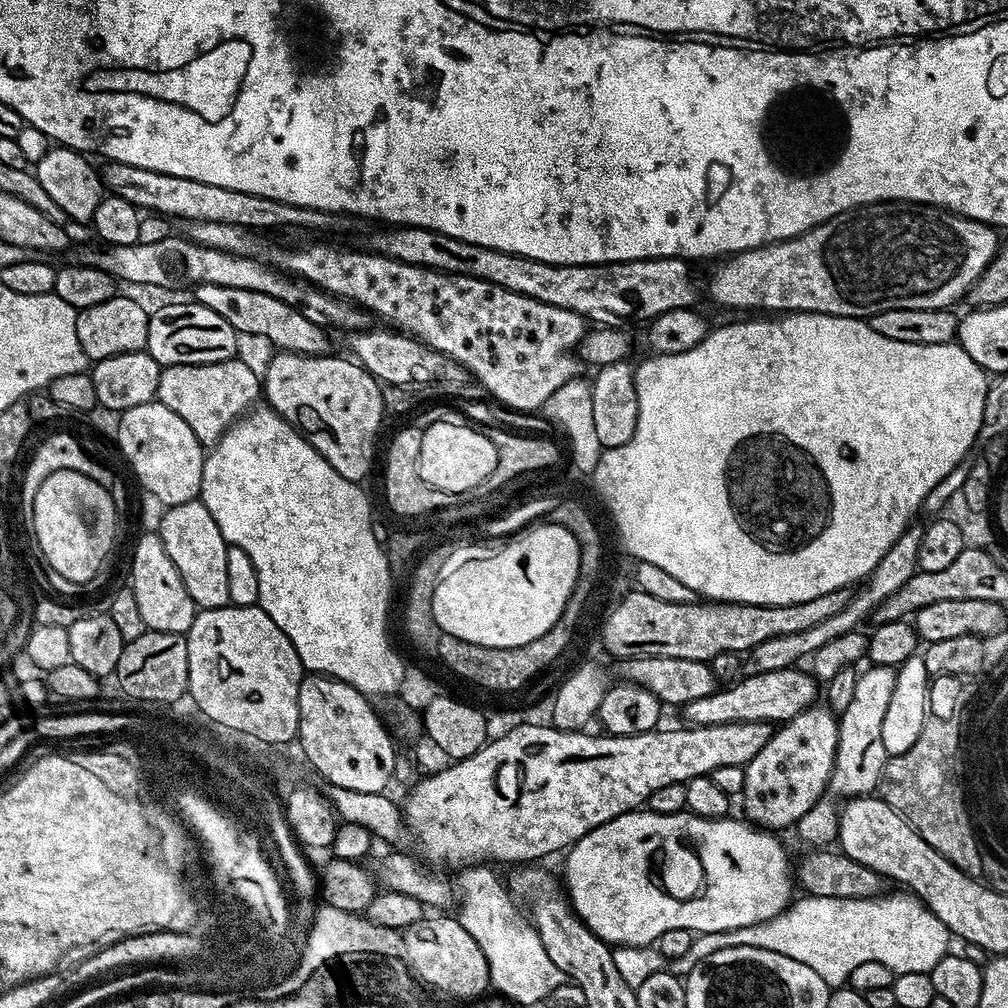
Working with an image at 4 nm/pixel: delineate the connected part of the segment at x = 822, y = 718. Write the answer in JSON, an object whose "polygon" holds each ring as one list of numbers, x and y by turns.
{"polygon":[[813,706,793,720,781,723,770,742,754,754,744,769,745,821,760,830,791,829,825,793,840,741,837,713,828,706]]}

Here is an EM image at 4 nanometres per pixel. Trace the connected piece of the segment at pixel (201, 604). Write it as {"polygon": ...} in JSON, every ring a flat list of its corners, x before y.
{"polygon":[[199,499,165,507,158,535,197,609,225,607,230,598,226,583,226,550,230,545,222,538,210,510]]}

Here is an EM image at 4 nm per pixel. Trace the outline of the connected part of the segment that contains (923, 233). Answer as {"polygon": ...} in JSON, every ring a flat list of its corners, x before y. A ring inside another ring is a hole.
{"polygon":[[885,202,883,204,868,204,864,208,856,208,852,212,843,212,830,218,825,224,811,228,800,236,789,240,780,240,776,244,766,244,762,248,751,248,745,252,729,255,725,264,716,268,712,278,709,294,724,308,770,308,776,314,801,314,803,312,817,312,823,316,854,316,870,318,874,313,882,310,898,310,899,308,913,308,914,310,934,310,935,308,951,309,955,300,960,300,983,277,986,266,996,257,998,247,997,229,977,220,967,220,965,216,956,216,952,212,945,212,943,208,933,208,926,204,906,204,903,202]]}

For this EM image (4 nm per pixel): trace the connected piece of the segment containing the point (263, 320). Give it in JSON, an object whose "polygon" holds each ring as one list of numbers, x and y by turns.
{"polygon":[[195,285,195,303,206,306,206,310,214,310,214,314,222,314,230,326,238,334,244,332,248,336,261,336,273,344,273,349,287,352,293,356,327,356,328,336,323,327,310,318,306,318,296,307,284,304,278,298,270,298,270,294,258,294,250,290,234,290,234,286]]}

